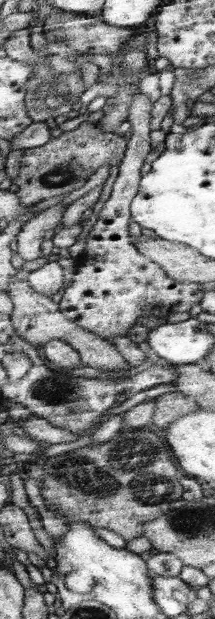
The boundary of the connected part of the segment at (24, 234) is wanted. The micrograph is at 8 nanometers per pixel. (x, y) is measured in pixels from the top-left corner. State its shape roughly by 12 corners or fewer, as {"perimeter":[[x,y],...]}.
{"perimeter":[[59,203],[28,220],[16,234],[24,261],[42,255],[43,234],[54,229],[68,205]]}

